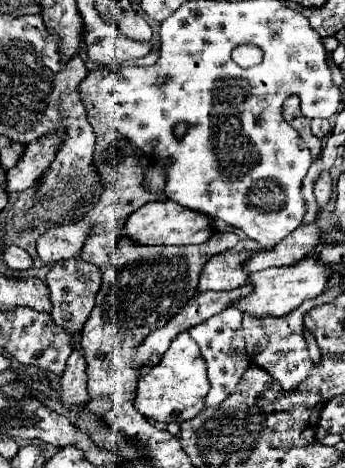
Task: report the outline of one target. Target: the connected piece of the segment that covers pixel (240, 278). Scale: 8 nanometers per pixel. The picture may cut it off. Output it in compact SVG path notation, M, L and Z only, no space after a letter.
M219 253L211 257L203 267L199 291L225 291L243 287L249 277L249 273L243 271L243 263L249 257L249 253Z

